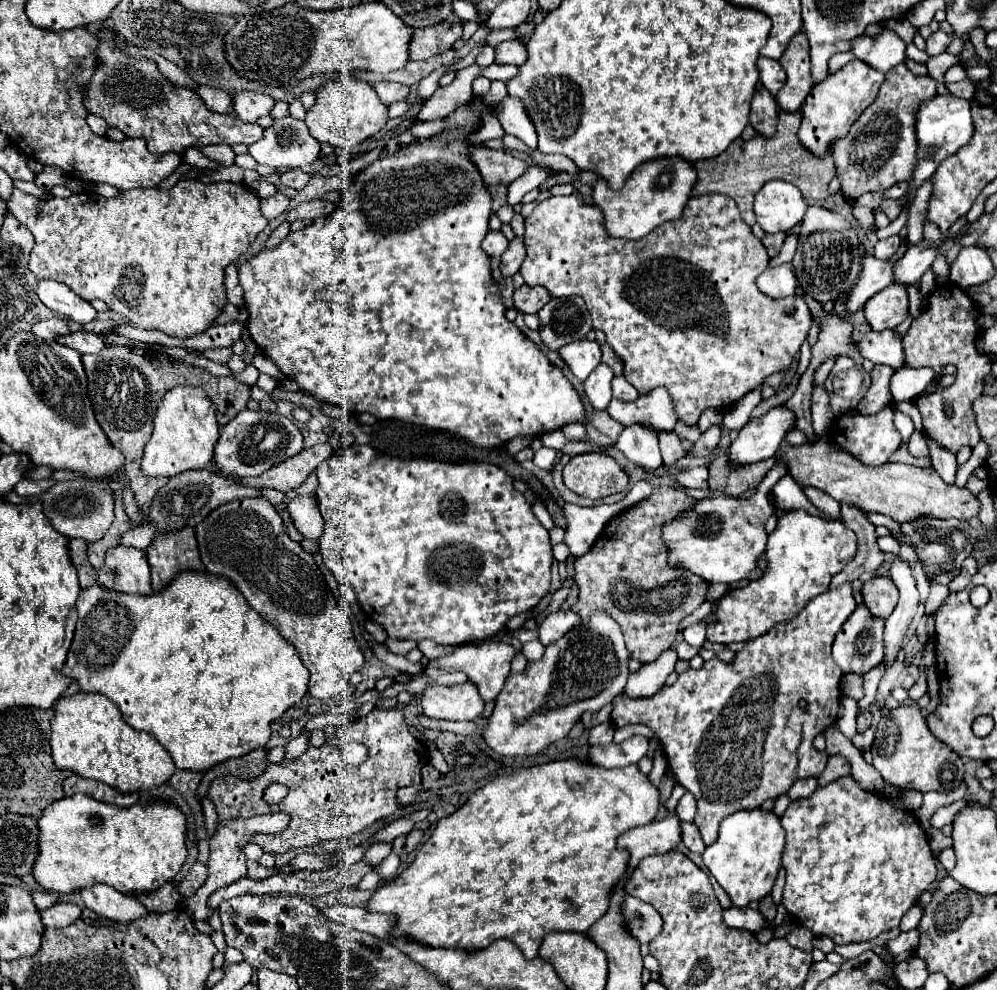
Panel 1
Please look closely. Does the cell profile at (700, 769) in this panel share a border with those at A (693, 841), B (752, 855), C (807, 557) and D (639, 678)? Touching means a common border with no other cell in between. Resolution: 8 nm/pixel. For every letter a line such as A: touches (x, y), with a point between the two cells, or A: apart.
A: touches (699, 832)
B: touches (729, 815)
C: touches (791, 619)
D: touches (639, 697)

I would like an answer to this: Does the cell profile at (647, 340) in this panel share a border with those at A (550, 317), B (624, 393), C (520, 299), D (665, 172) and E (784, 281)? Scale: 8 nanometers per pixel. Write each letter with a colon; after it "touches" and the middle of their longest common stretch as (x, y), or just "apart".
A: touches (584, 303)
B: touches (631, 384)
C: touches (540, 285)
D: touches (643, 235)
E: touches (768, 295)

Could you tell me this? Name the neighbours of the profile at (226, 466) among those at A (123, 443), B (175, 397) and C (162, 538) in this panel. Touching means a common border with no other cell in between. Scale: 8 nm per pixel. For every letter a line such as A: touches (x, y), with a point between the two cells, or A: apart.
A: touches (236, 415)
B: touches (216, 445)
C: apart

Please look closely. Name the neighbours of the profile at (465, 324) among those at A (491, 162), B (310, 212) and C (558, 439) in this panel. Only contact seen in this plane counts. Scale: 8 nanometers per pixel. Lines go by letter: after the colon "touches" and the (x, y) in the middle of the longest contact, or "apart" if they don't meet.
A: touches (476, 165)
B: touches (323, 216)
C: touches (550, 432)

